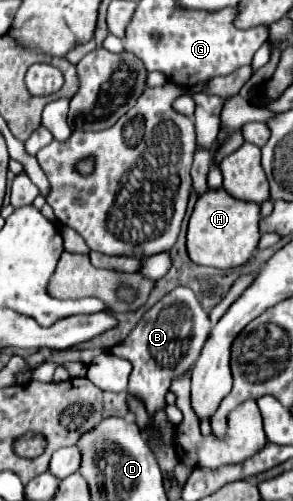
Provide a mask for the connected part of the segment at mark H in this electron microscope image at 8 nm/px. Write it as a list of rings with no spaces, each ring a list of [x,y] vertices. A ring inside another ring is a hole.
[[[209,189],[195,203],[187,227],[187,253],[197,265],[231,269],[243,265],[255,251],[259,241],[259,205],[239,201],[227,195],[225,189]]]

